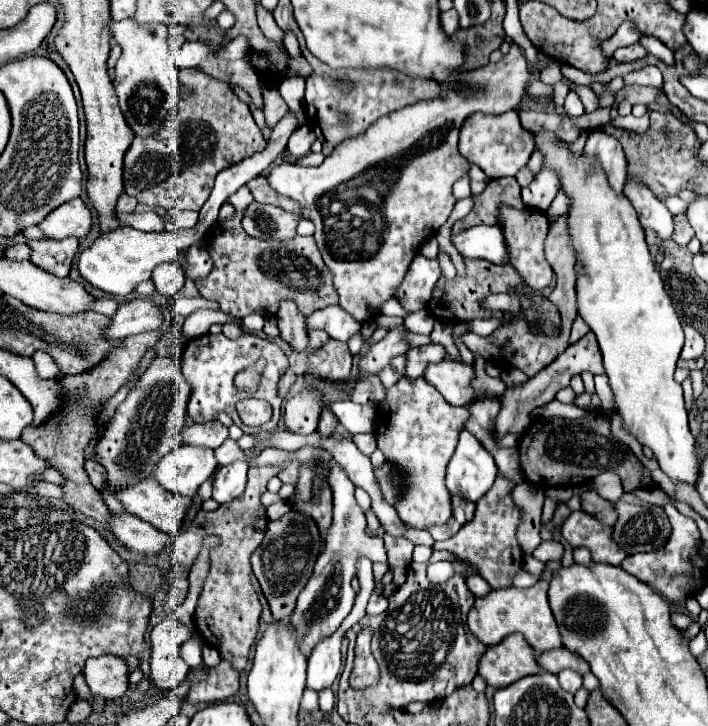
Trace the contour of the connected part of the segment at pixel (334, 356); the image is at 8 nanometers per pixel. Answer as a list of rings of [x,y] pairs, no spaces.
[[[330,340],[310,356],[310,366],[314,374],[322,378],[334,382],[348,382],[352,368],[352,354],[344,342]]]

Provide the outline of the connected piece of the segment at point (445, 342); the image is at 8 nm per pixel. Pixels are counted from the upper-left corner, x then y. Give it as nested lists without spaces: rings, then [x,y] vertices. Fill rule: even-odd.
[[[437,318],[430,338],[432,342],[442,344],[450,356],[459,356],[459,351],[453,343],[452,329],[453,325],[451,322]]]

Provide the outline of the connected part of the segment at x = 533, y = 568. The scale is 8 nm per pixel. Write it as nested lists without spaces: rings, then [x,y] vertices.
[[[526,556],[526,558],[524,558],[524,568],[526,568],[532,576],[540,578],[540,574],[544,572],[544,562],[540,562],[540,560],[532,558],[532,556]]]

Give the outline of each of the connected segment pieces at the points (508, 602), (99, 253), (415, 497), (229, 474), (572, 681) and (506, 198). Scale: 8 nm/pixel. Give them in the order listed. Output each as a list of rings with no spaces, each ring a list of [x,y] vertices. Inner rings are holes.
[[[538,580],[536,586],[520,590],[520,588],[502,588],[502,590],[492,590],[486,598],[478,598],[474,608],[468,614],[468,628],[474,632],[474,636],[492,646],[502,642],[506,636],[520,632],[526,636],[528,642],[532,642],[532,648],[536,652],[546,652],[554,648],[564,648],[562,636],[558,632],[558,624],[554,620],[554,614],[548,604],[548,582]]]
[[[120,226],[112,232],[102,234],[90,248],[86,248],[80,254],[78,270],[94,288],[126,298],[128,294],[134,292],[138,282],[150,278],[152,270],[158,264],[176,260],[182,248],[188,248],[196,242],[200,242],[200,234],[192,230],[180,230],[176,234],[170,234],[166,230],[164,232],[142,232],[130,226]]]
[[[402,378],[386,390],[374,434],[378,438],[378,450],[402,474],[404,492],[394,508],[406,526],[426,530],[450,518],[452,504],[444,486],[444,474],[468,418],[470,412],[466,408],[448,404],[424,378]]]
[[[238,460],[228,466],[220,466],[216,480],[214,480],[212,498],[220,504],[232,502],[234,498],[238,498],[246,486],[246,472],[248,472],[246,460]]]
[[[562,670],[562,672],[558,674],[558,682],[560,682],[560,686],[562,686],[566,692],[576,694],[576,690],[582,686],[582,676],[576,674],[576,672],[570,672],[570,670]]]
[[[496,178],[490,180],[486,190],[478,196],[474,196],[474,208],[468,216],[458,220],[452,228],[452,232],[468,230],[476,224],[496,224],[498,222],[498,206],[500,204],[512,204],[514,208],[524,208],[520,198],[520,186],[516,178]]]

